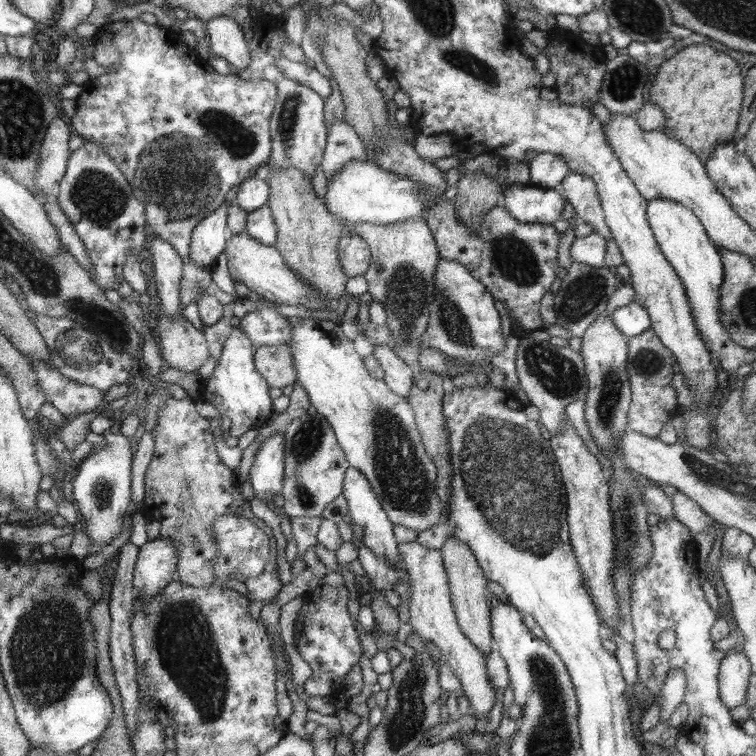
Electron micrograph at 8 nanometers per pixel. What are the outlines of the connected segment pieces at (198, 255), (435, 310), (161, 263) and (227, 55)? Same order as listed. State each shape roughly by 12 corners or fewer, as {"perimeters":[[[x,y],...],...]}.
{"perimeters":[[[223,204],[193,231],[190,259],[211,265],[231,236]],[[439,258],[426,344],[489,362],[506,348],[491,292]],[[156,236],[147,252],[153,260],[161,313],[184,308],[179,295],[183,260]],[[229,16],[204,22],[214,56],[234,72],[251,54],[247,34]]]}

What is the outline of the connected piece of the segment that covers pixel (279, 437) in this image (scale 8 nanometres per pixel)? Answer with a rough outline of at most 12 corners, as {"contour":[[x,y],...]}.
{"contour":[[284,432],[269,436],[249,470],[256,498],[273,500],[285,478]]}

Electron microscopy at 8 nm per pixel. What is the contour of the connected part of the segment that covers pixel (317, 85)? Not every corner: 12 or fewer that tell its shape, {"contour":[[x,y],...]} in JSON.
{"contour":[[282,55],[275,64],[286,78],[310,87],[323,97],[330,81],[314,67]]}

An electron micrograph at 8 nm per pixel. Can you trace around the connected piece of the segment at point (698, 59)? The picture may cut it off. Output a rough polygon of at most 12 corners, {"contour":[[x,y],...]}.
{"contour":[[707,44],[682,47],[647,97],[663,131],[703,160],[733,140],[742,72]]}

